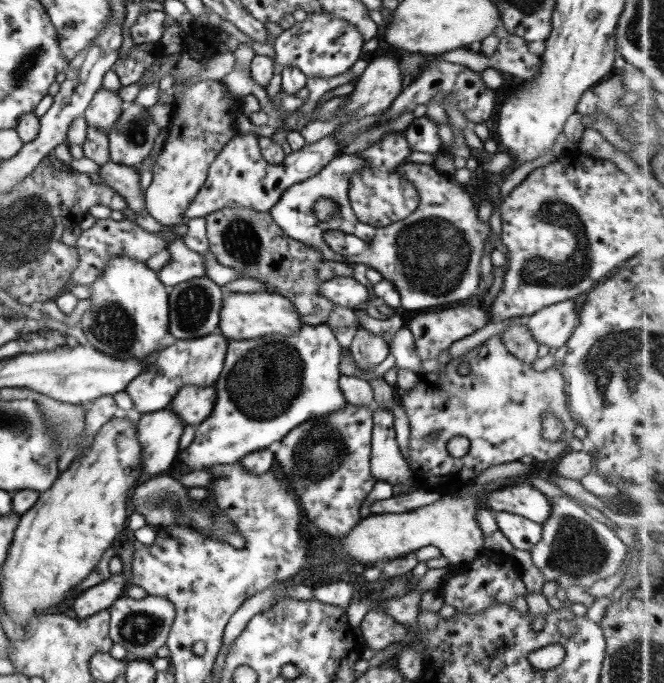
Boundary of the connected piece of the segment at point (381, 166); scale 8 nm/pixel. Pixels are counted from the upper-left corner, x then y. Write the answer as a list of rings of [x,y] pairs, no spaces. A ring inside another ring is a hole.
[[[390,133],[380,142],[375,142],[356,153],[367,162],[362,171],[351,176],[348,188],[348,200],[359,222],[375,227],[388,226],[404,220],[420,206],[416,187],[410,180],[404,179],[401,170],[401,166],[407,163],[405,160],[412,151],[405,134]]]

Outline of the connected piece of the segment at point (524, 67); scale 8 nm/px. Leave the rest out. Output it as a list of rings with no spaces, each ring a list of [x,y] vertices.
[[[508,34],[501,39],[496,52],[489,57],[491,66],[519,80],[537,77],[541,65],[540,56],[530,53],[527,43],[522,36]]]

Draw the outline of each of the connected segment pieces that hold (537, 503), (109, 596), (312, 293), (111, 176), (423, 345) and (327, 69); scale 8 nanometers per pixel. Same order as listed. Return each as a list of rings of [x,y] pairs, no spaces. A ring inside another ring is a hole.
[[[526,482],[508,485],[488,492],[484,502],[490,510],[510,512],[543,525],[548,520],[552,510],[549,499],[541,491]]]
[[[123,573],[113,574],[111,577],[86,589],[74,598],[72,610],[78,619],[88,618],[97,612],[109,609],[110,606],[123,596],[126,589],[126,576]]]
[[[245,207],[222,208],[205,217],[210,252],[222,266],[230,267],[245,278],[265,282],[272,292],[290,299],[298,309],[302,323],[320,325],[328,321],[334,304],[319,293],[321,284],[335,276],[354,274],[354,263],[326,260],[318,250],[306,247],[286,235],[274,223],[270,212],[257,212]]]
[[[110,160],[100,166],[98,174],[104,184],[122,194],[128,203],[128,208],[138,215],[146,211],[146,204],[144,193],[140,190],[141,176],[136,170],[138,167],[116,164]]]
[[[458,306],[442,312],[428,312],[428,314],[418,314],[416,318],[406,321],[406,326],[412,331],[415,340],[417,355],[422,360],[437,359],[449,346],[466,336],[474,334],[477,330],[488,323],[489,315],[486,316],[484,310],[474,308],[474,306]]]
[[[310,12],[307,18],[302,21],[296,21],[288,29],[278,36],[274,41],[275,62],[284,66],[293,66],[300,69],[307,77],[322,77],[326,80],[333,80],[339,74],[346,72],[362,54],[362,46],[365,40],[362,38],[357,26],[354,26],[347,20],[334,18],[331,14],[325,12]]]

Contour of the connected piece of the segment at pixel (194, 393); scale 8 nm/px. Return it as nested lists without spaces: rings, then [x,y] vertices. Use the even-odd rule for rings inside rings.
[[[183,386],[167,406],[186,425],[197,426],[210,416],[217,397],[213,386]]]

